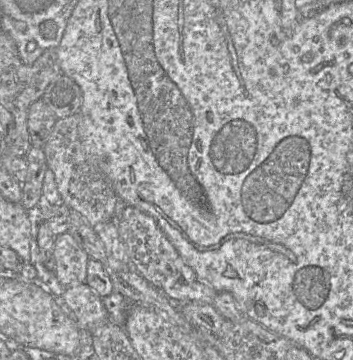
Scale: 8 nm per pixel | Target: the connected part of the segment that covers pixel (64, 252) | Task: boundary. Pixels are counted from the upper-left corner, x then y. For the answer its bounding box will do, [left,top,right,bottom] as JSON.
[52,233,90,287]

